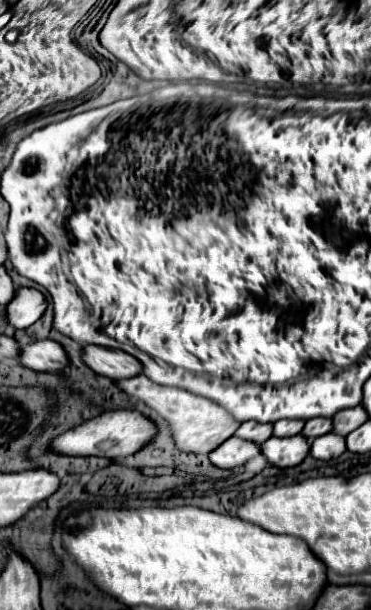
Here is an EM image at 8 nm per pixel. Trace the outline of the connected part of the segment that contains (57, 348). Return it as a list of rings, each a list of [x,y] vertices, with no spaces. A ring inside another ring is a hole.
[[[37,341],[21,349],[19,363],[35,371],[59,371],[67,367],[67,351],[57,341]]]

